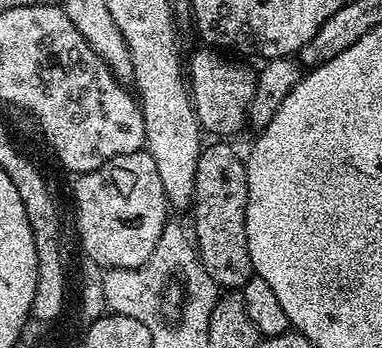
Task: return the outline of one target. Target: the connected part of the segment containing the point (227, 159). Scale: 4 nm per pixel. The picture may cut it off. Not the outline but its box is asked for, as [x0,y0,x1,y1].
[191,140,255,292]

